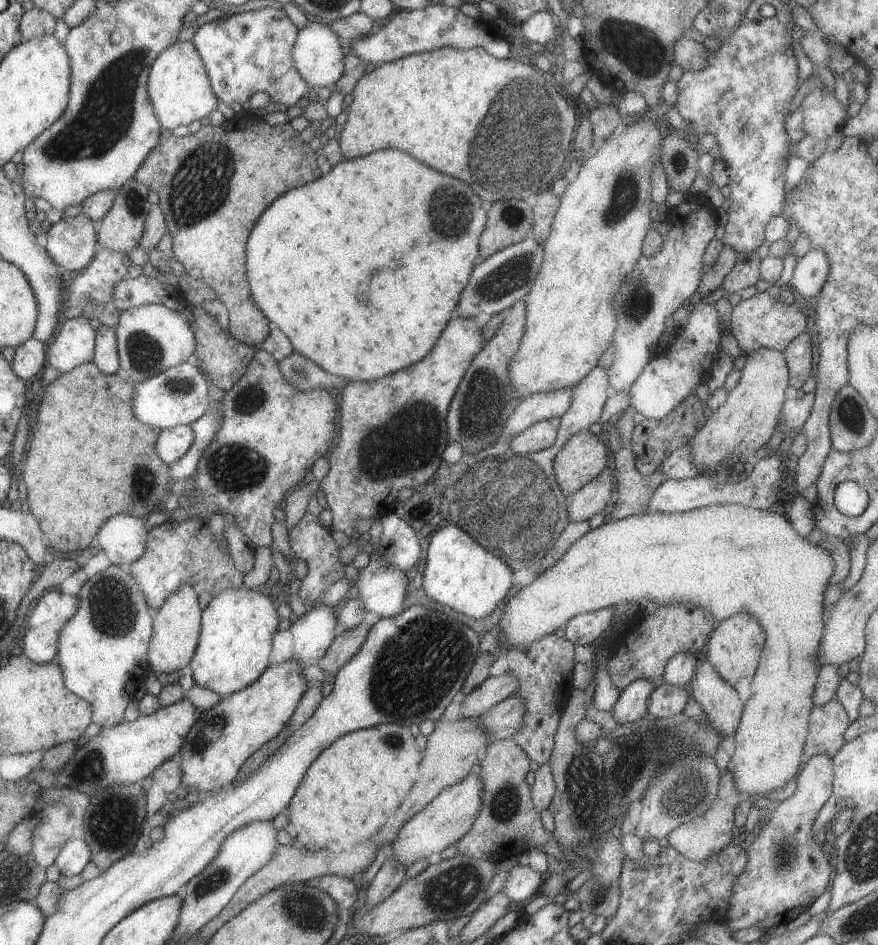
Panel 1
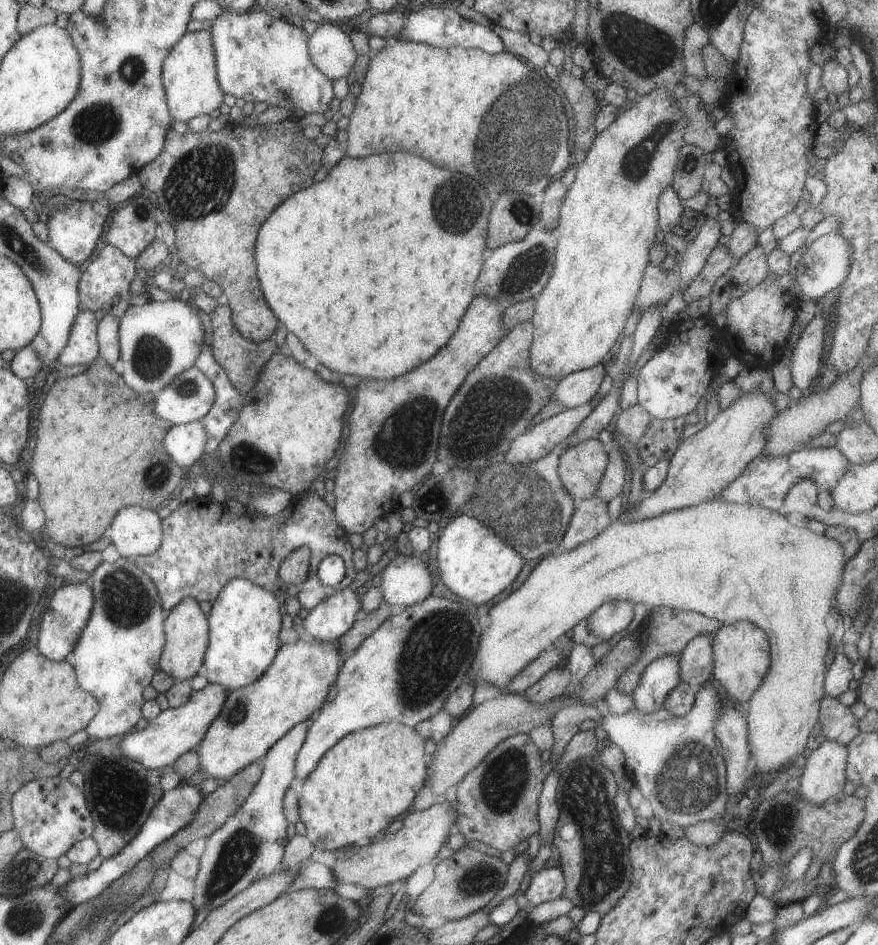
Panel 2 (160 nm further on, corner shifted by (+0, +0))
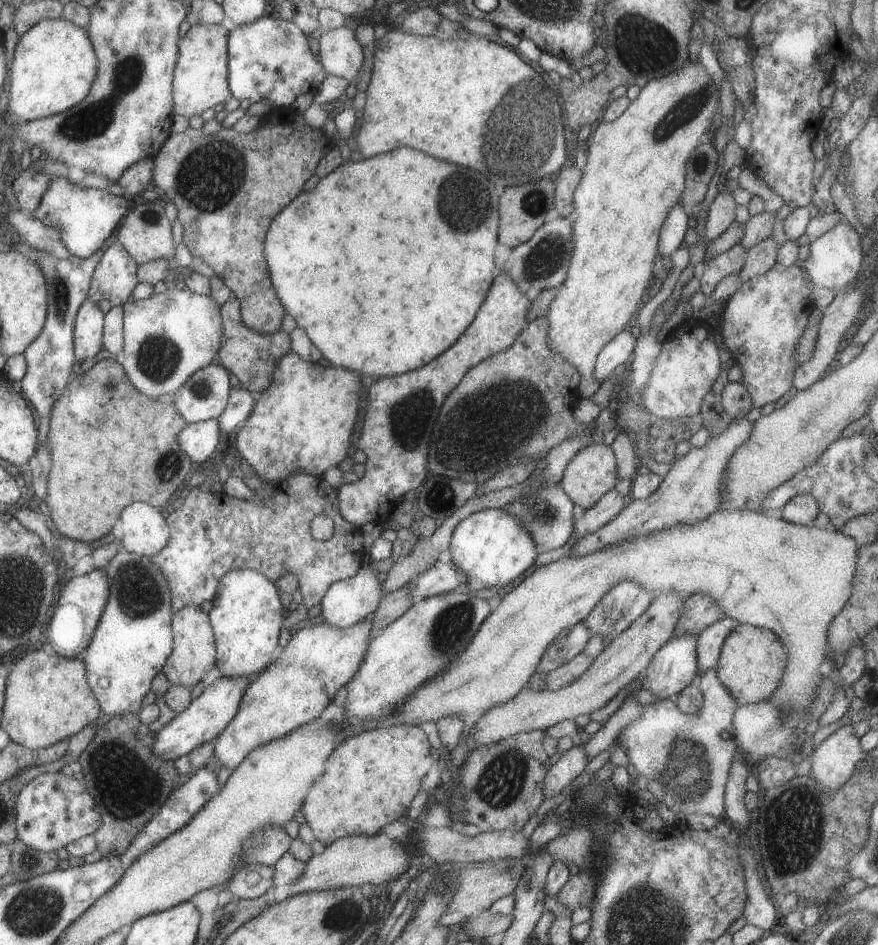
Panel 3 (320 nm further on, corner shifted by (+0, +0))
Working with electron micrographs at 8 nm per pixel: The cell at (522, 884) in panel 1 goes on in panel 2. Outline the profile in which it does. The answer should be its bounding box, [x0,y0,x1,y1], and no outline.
[524,866,564,905]

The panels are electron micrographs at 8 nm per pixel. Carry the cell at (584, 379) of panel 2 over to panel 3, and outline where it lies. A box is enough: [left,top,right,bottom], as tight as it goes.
[593,328,636,384]

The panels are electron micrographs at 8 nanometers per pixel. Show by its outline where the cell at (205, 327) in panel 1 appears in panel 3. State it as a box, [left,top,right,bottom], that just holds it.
[217,296,291,395]

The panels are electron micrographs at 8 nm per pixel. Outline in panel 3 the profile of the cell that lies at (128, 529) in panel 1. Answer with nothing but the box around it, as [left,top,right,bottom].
[109,501,169,558]

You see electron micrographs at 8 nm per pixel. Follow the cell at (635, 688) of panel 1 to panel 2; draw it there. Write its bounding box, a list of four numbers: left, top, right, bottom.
[631,653,681,714]

